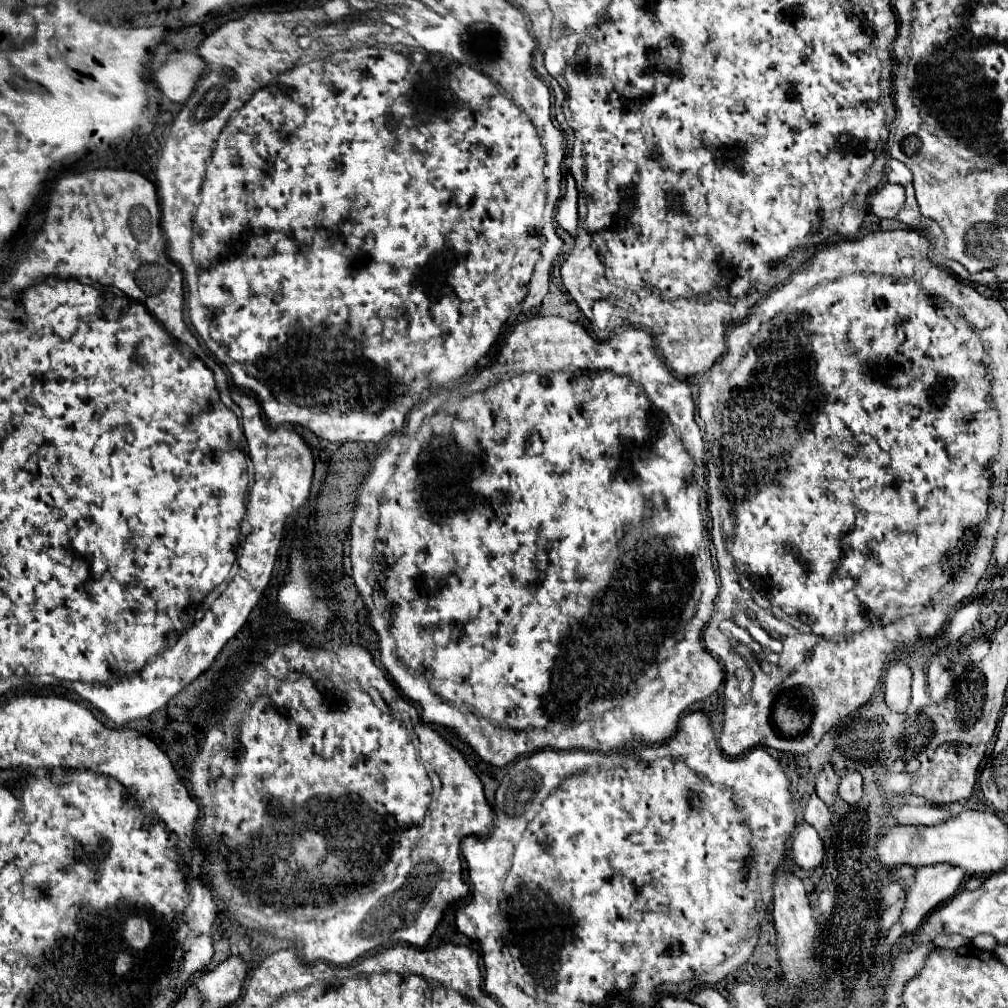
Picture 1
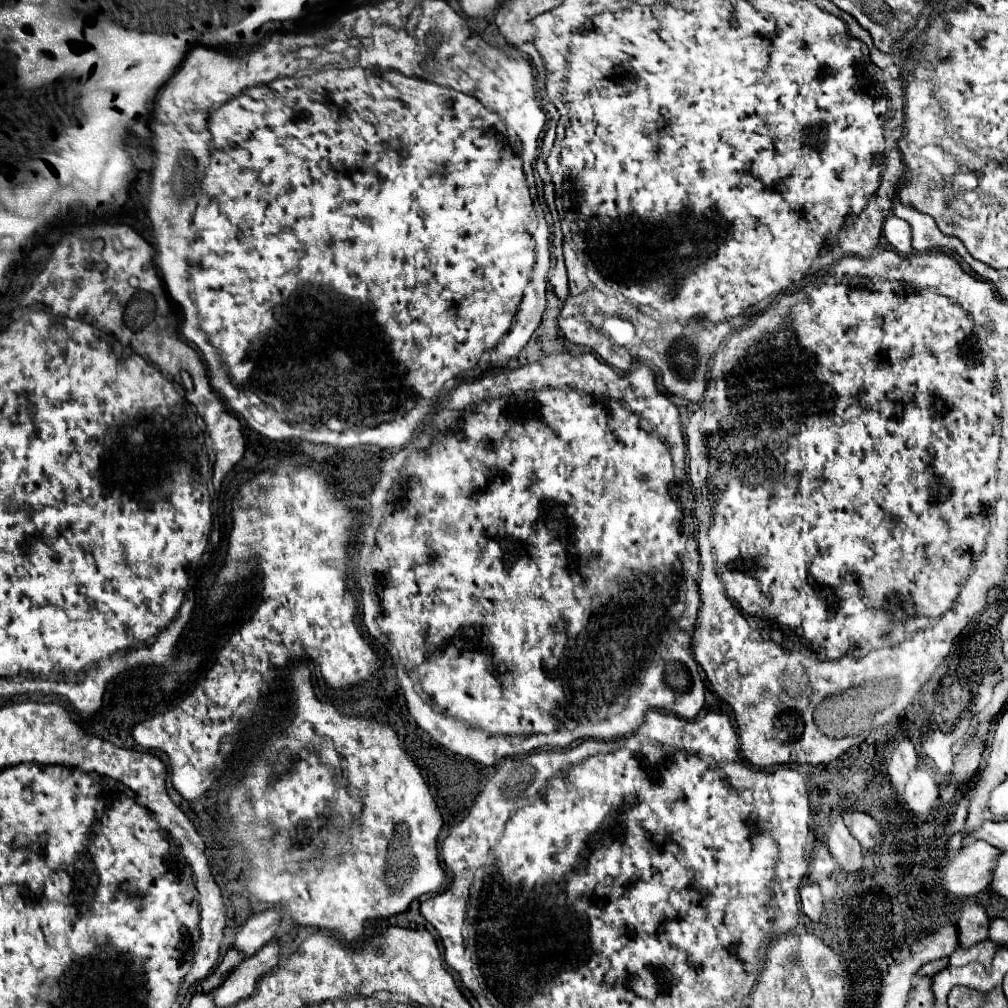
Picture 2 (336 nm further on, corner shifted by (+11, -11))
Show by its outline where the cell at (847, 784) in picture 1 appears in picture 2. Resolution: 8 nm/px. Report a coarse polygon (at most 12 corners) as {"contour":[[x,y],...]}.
{"contour":[[846,812],[850,834],[864,850],[878,844],[878,824],[864,812]]}

